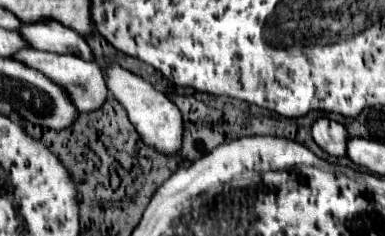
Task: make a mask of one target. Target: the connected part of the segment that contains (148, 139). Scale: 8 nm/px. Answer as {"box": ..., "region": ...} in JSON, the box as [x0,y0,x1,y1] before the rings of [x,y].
{"box":[102,63,182,153],"region":[[[108,63],[102,69],[102,73],[104,73],[104,79],[106,79],[108,91],[124,105],[132,125],[136,127],[136,131],[140,133],[144,143],[148,143],[148,145],[156,147],[158,151],[164,151],[164,153],[178,151],[180,145],[182,145],[182,115],[176,109],[176,105],[172,105],[170,99],[164,93],[156,91],[142,77],[122,69],[118,63]]]}

